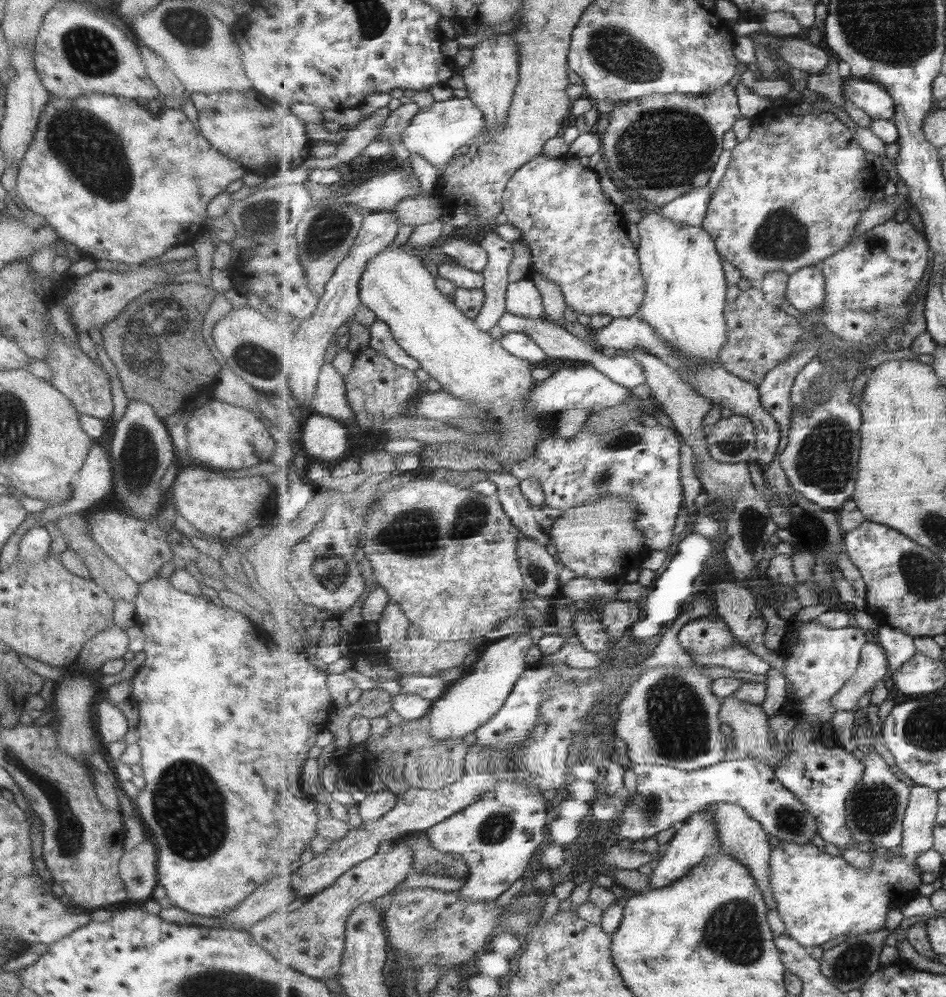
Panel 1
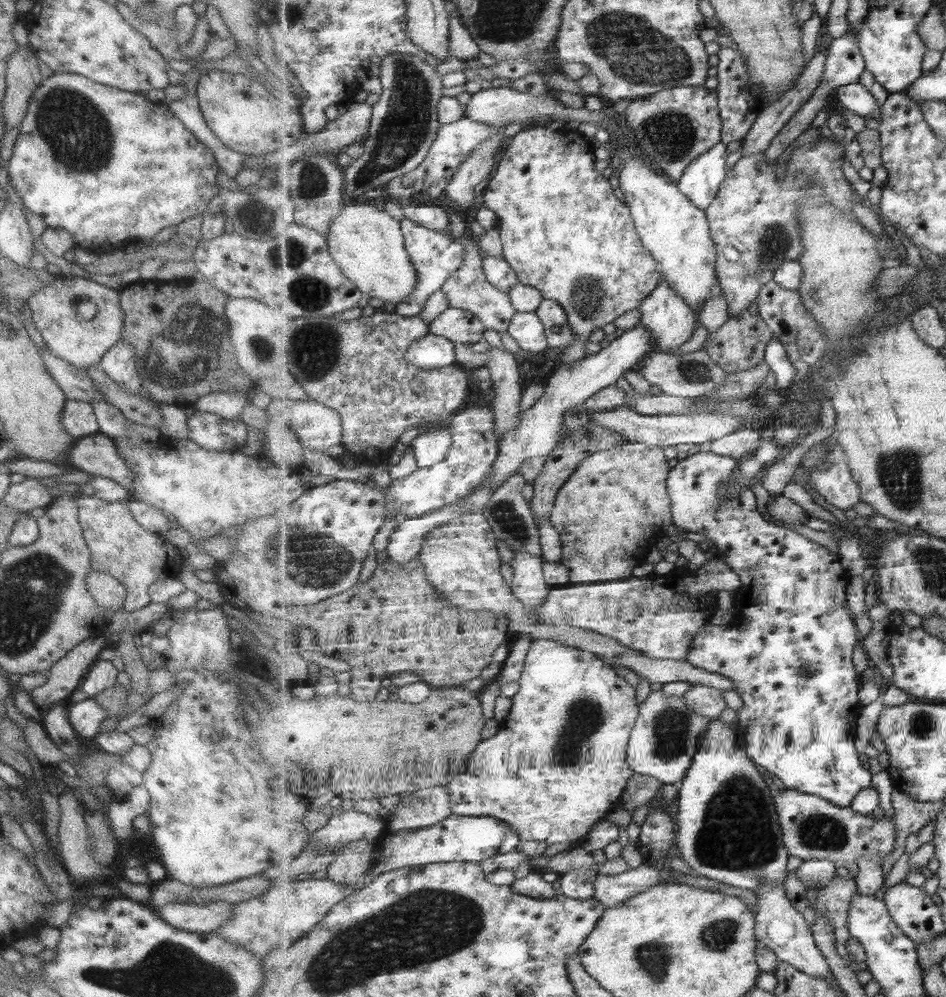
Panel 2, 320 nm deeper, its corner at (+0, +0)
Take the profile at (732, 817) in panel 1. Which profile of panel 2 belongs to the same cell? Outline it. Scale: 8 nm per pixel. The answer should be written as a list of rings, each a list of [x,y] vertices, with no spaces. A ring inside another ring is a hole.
[[[763,883],[761,889],[757,891],[759,896],[759,913],[756,915],[756,937],[758,942],[763,942],[780,961],[789,963],[805,974],[810,974],[813,978],[826,978],[826,980],[836,980],[834,972],[831,970],[822,951],[816,946],[812,926],[809,922],[793,908],[793,904],[787,900],[787,892],[783,885],[769,885]]]

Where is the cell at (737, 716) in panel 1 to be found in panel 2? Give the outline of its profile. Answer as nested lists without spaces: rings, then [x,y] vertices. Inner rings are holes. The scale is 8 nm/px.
[[[693,684],[684,696],[687,706],[699,716],[717,719],[719,714],[728,707],[724,692],[715,688]]]

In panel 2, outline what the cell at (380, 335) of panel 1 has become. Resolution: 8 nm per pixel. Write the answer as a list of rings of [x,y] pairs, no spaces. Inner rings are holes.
[[[429,333],[411,345],[406,357],[424,369],[445,368],[455,364],[455,344],[448,338]]]

